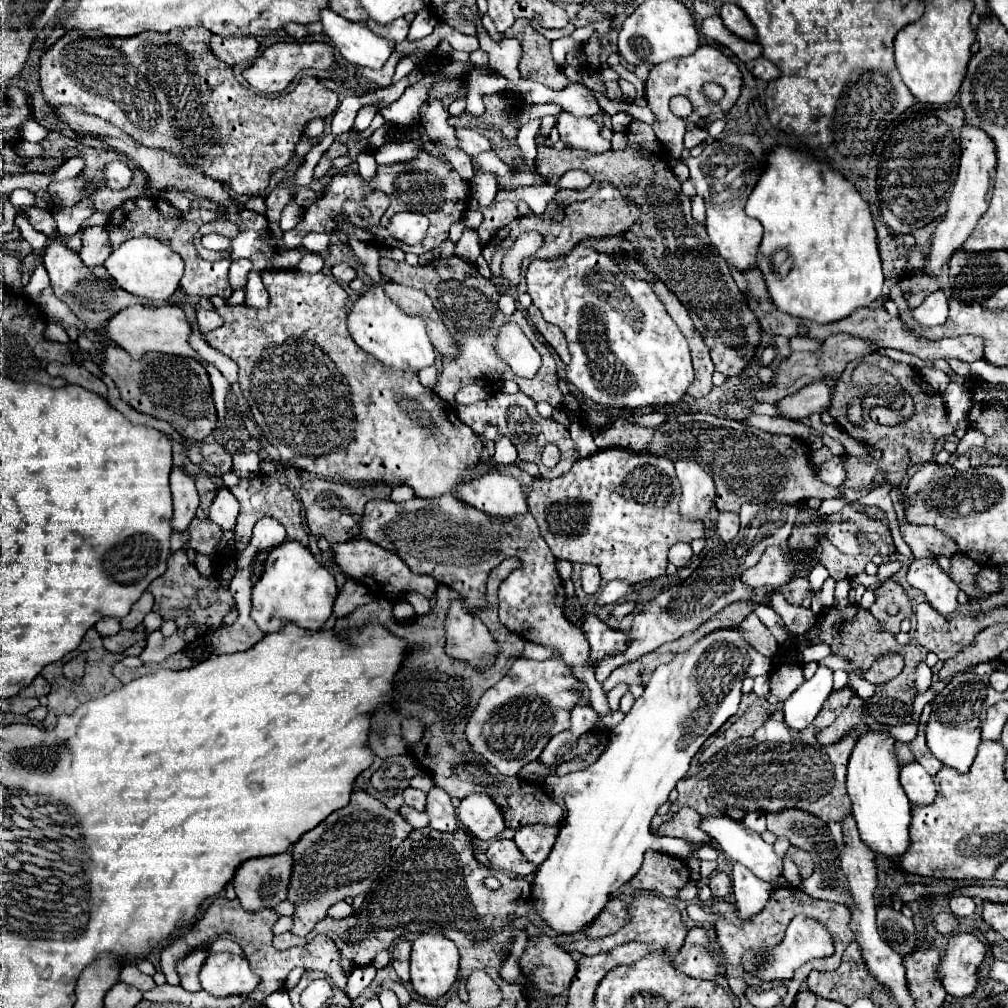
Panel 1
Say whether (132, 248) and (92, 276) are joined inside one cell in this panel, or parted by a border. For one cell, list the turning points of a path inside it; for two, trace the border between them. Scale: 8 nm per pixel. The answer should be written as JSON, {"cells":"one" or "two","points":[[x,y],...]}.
{"cells":"two","points":[[104,265],[110,273],[110,278],[113,278],[114,282],[117,282],[118,286],[122,287],[122,290],[145,298],[148,302]]}

